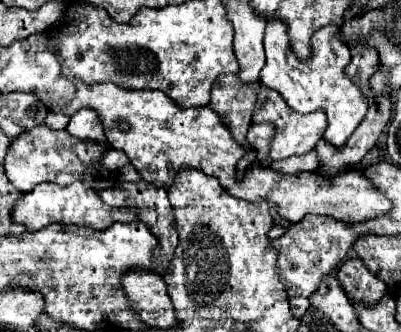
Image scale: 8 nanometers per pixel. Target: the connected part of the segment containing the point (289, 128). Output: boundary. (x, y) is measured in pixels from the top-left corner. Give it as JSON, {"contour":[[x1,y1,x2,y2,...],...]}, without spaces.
{"contour":[[267,90,267,104,253,116,253,122,269,122,275,126,275,136,271,140,269,148,269,160,285,160,293,154,305,154,315,148,315,144,321,140,321,132,325,132,325,112,313,112,313,114,297,114,293,112,281,94]]}

